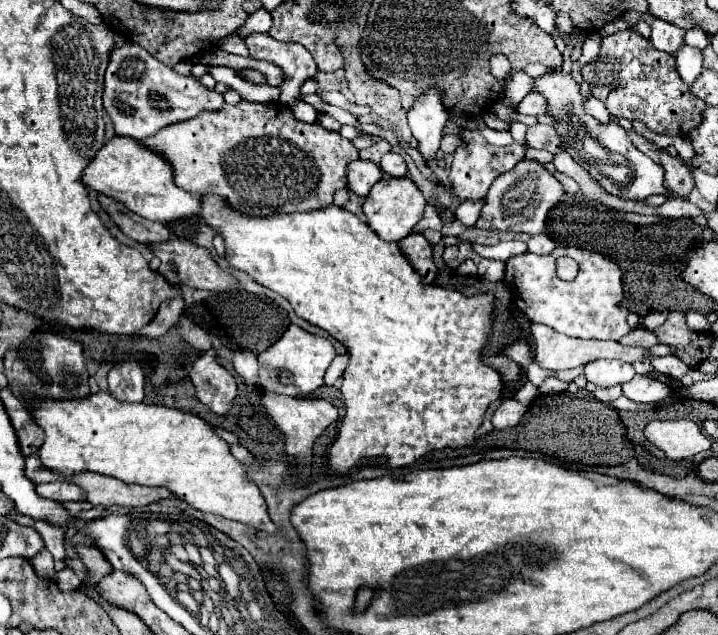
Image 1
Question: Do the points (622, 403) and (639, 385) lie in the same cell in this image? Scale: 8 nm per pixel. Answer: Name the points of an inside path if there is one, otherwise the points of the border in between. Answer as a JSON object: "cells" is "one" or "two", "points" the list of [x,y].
{"cells":"two","points":[[624,395],[626,396],[626,398],[632,400],[632,402],[637,402],[645,405],[655,405]]}

